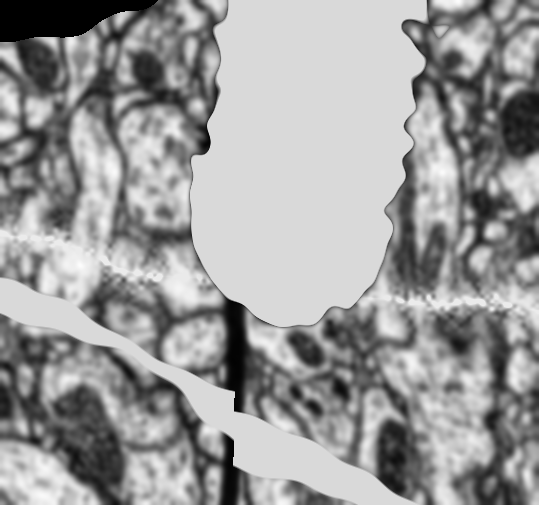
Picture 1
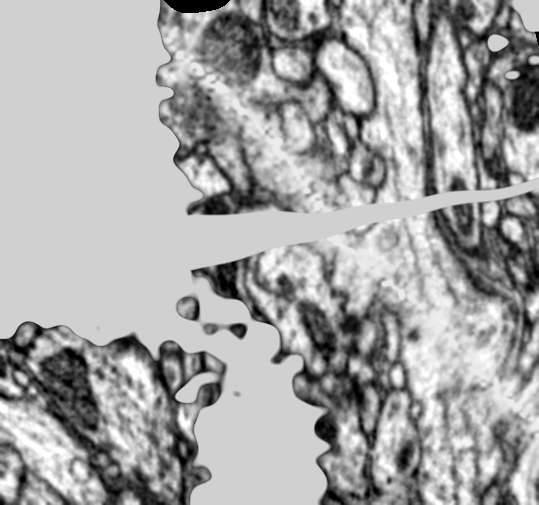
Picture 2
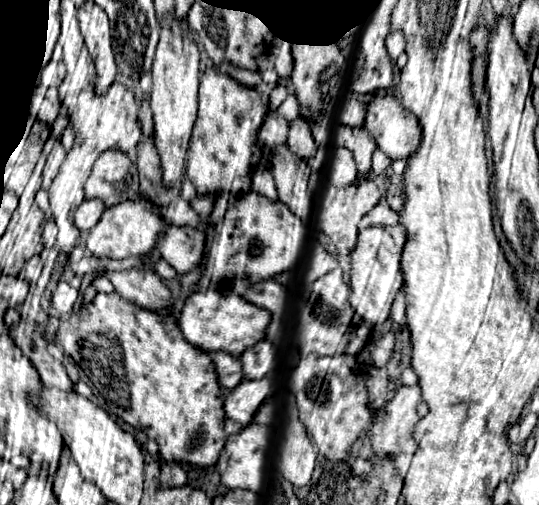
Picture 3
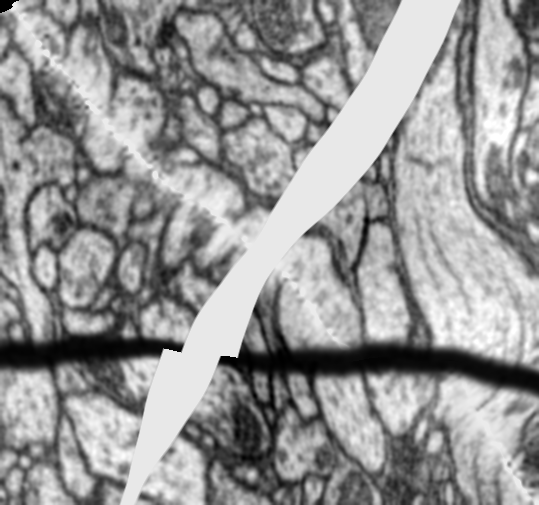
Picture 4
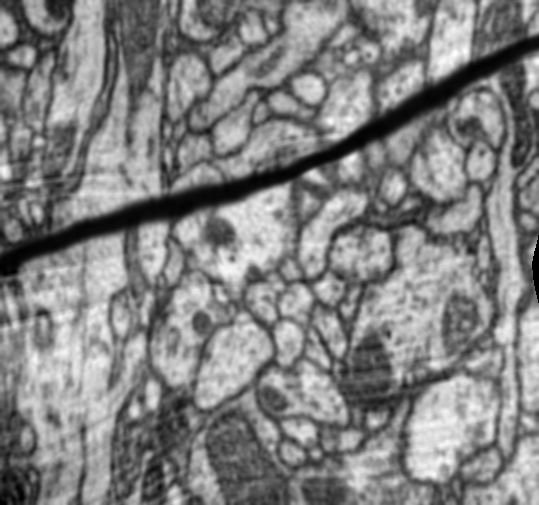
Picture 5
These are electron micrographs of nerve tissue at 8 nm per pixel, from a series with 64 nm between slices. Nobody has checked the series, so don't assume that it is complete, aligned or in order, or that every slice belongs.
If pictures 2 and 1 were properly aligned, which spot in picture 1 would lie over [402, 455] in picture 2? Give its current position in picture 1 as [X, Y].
[393, 440]

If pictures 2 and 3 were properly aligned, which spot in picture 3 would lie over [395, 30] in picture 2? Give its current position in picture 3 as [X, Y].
[459, 79]

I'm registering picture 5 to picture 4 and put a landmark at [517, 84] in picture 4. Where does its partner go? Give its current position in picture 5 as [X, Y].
[63, 78]

